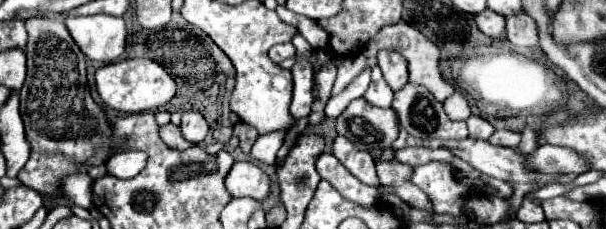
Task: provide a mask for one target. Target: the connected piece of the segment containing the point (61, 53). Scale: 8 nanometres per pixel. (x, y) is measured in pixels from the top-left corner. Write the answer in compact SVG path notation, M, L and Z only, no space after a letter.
M31 18L25 26L29 32L25 48L27 80L19 96L31 156L17 178L45 196L63 196L61 180L65 176L87 172L91 166L105 164L111 158L111 124L105 110L91 98L85 54L67 34L67 26L49 18Z

